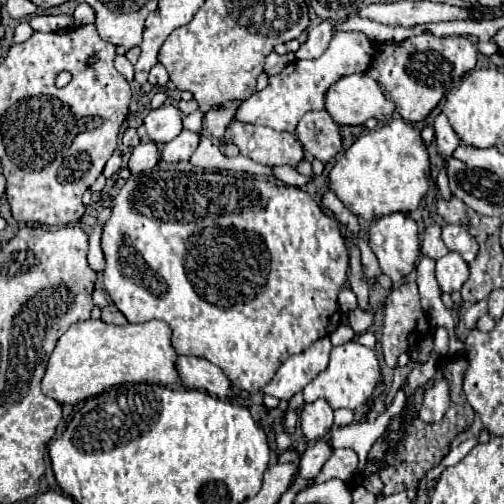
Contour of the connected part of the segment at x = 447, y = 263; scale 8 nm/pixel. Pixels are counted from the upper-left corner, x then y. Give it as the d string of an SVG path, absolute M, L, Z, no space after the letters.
M451 251L445 257L437 259L437 281L441 285L441 291L445 293L459 291L467 279L469 279L469 265L459 253Z

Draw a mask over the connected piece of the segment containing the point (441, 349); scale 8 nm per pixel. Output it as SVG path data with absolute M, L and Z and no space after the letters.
M437 327L437 333L435 333L435 353L437 355L447 355L449 351L449 331L445 327Z

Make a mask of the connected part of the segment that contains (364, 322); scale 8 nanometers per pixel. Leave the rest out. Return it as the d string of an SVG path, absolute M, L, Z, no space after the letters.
M355 309L355 311L349 311L349 319L351 319L351 329L355 333L363 333L365 329L371 327L373 313L365 313L361 309Z

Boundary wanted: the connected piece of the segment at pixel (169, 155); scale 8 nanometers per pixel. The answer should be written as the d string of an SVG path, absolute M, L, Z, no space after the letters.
M181 131L173 141L165 143L161 151L161 159L167 163L177 163L177 161L189 161L191 155L195 153L199 145L199 135L193 131Z

